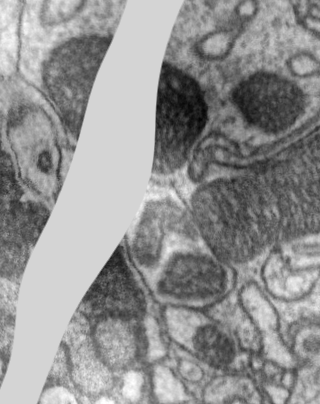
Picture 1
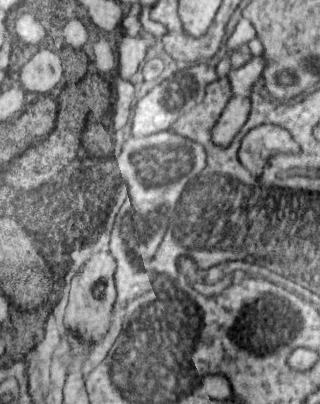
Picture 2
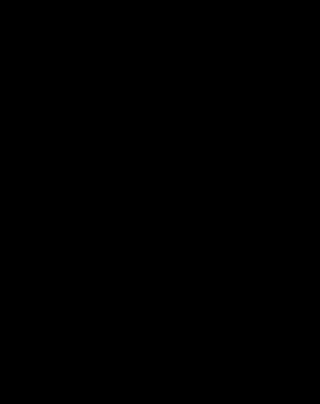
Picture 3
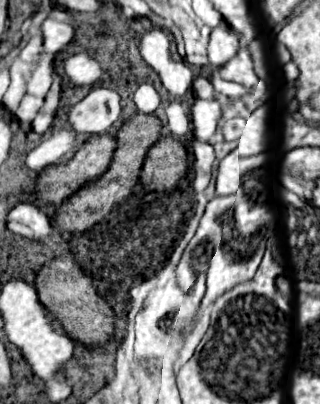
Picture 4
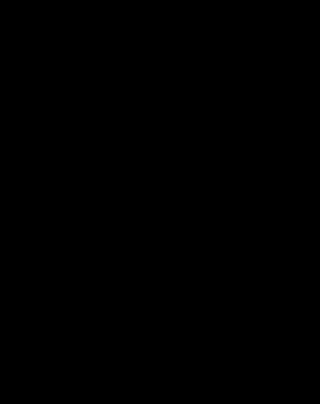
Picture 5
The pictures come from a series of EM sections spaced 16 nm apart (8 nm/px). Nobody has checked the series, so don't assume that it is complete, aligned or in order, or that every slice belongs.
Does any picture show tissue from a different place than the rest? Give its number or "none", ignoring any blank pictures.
none

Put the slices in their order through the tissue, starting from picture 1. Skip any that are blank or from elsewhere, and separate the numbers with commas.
1, 2, 4

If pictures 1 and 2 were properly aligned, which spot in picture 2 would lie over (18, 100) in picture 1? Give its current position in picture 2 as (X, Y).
(79, 353)

